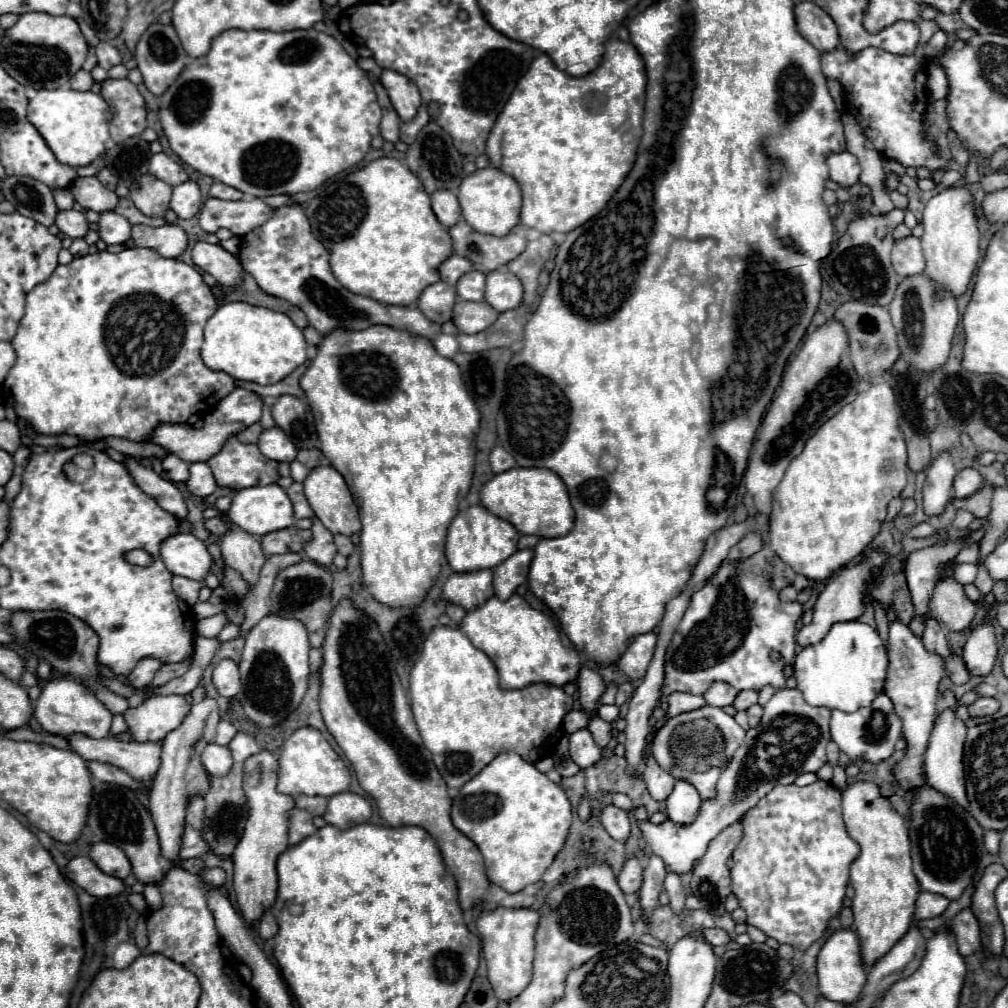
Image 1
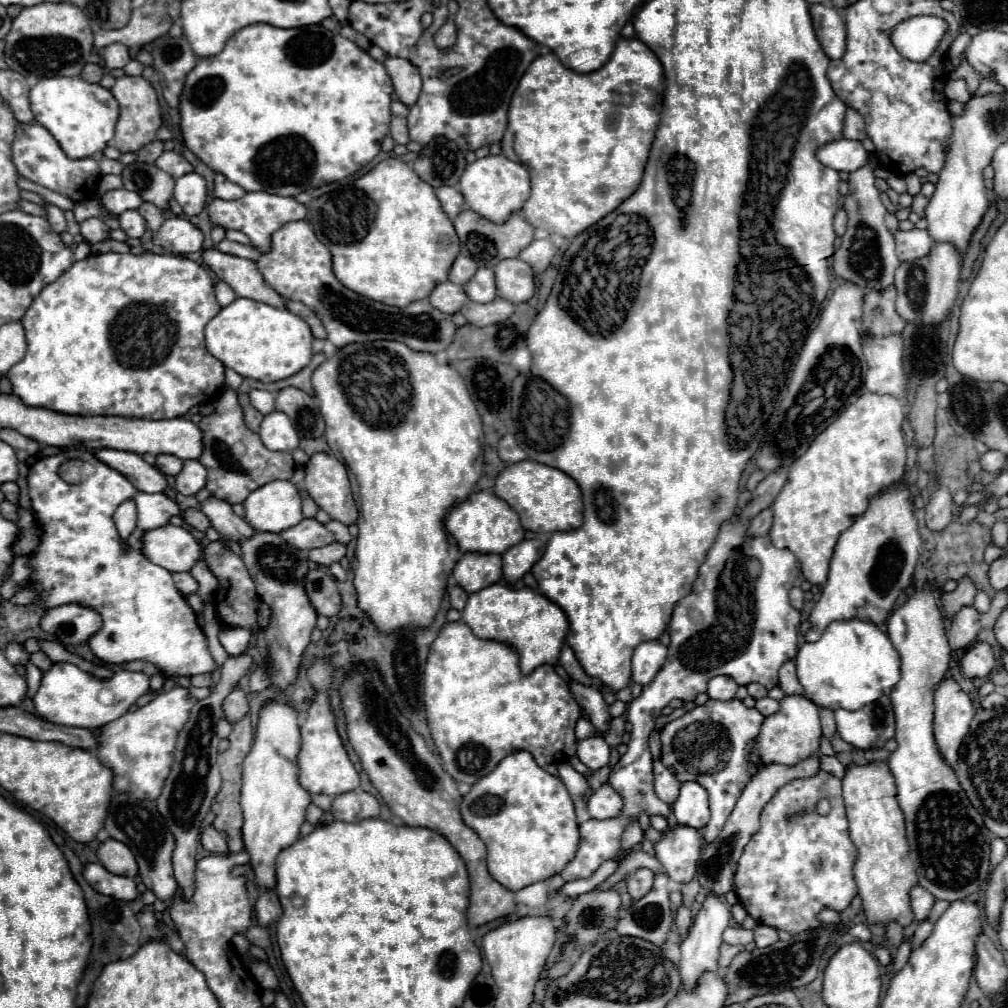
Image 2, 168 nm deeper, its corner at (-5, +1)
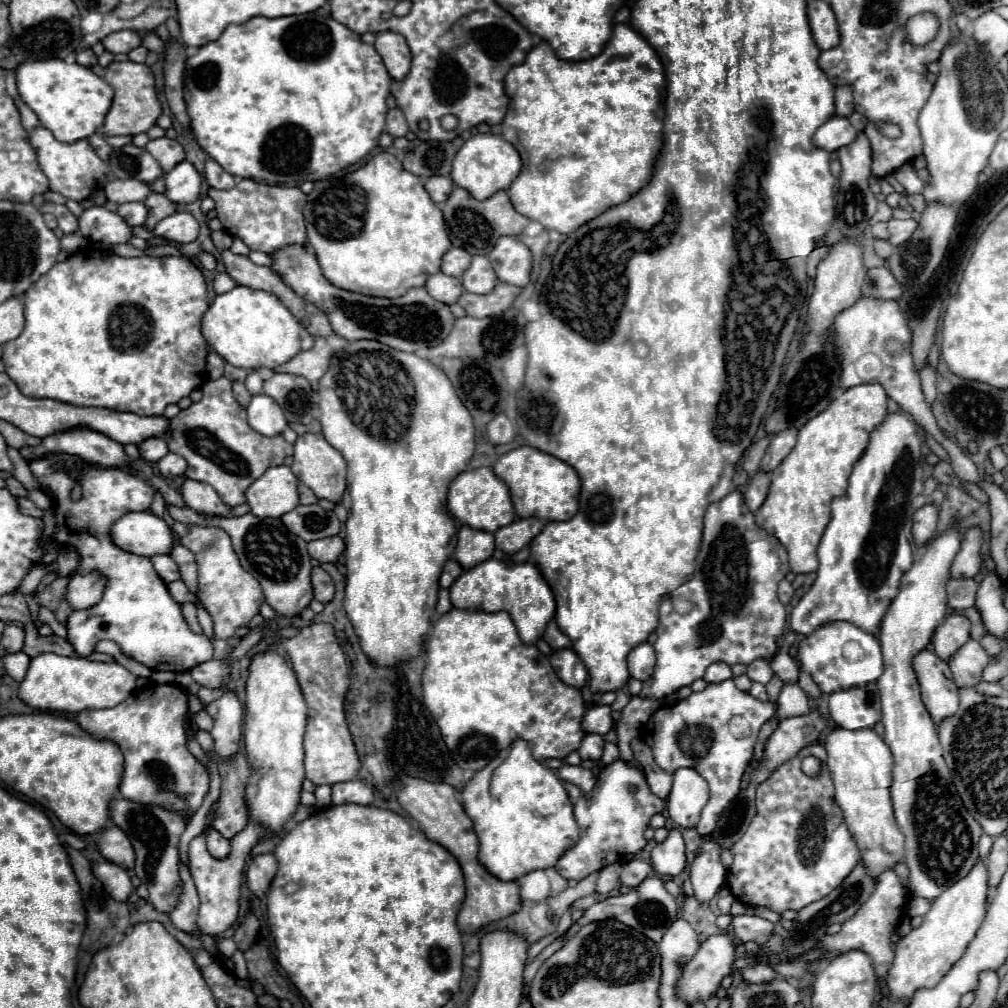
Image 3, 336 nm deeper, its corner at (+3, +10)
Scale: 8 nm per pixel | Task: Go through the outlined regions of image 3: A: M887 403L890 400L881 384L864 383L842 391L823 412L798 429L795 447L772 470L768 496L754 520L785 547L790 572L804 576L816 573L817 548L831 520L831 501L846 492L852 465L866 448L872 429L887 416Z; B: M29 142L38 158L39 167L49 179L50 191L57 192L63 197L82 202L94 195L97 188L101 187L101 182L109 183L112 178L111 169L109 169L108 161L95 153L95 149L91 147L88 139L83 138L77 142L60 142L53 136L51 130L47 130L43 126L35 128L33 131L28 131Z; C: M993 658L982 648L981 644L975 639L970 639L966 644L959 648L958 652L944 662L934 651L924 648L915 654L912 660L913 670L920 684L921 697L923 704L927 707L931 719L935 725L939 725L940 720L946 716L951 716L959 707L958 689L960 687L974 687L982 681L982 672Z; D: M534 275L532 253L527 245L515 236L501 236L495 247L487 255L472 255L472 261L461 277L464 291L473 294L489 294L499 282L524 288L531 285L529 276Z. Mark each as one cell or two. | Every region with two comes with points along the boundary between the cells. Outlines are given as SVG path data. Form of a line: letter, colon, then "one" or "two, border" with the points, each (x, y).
A: one
B: one
C: two, border (948, 662), (952, 680), (959, 687)
D: two, border (486, 255), (485, 257), (490, 262), (496, 277), (500, 281)

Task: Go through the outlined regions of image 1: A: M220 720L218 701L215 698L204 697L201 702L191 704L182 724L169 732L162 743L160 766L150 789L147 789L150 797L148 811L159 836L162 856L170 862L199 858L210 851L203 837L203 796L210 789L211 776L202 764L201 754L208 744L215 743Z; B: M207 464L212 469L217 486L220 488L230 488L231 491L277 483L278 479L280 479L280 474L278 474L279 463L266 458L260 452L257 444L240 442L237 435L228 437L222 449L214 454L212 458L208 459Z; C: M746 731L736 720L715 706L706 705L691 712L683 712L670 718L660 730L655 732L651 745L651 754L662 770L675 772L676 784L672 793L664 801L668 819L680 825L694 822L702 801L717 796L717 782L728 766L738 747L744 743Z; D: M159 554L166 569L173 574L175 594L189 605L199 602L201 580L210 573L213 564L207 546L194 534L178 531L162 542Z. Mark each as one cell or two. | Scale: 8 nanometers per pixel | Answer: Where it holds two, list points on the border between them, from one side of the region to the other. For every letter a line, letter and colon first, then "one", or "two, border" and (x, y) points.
A: two, border (202, 797), (195, 795), (186, 804), (180, 849), (178, 851), (180, 858)
B: one
C: two, border (677, 780), (683, 779), (687, 781), (697, 791), (702, 800)
D: two, border (173, 575), (181, 575), (200, 581)

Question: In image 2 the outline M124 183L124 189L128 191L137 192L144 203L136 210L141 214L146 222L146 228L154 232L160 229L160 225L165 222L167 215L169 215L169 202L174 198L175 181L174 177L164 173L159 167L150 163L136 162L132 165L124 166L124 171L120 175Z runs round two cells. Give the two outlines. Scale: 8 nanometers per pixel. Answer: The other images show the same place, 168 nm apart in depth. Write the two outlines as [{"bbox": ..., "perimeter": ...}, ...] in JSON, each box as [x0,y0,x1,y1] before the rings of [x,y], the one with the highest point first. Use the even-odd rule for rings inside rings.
[{"bbox":[120,162,174,215],"perimeter":[[[136,162],[124,166],[120,178],[124,189],[137,192],[144,202],[155,205],[155,208],[169,215],[169,202],[174,198],[174,177],[164,173],[154,164]]]},{"bbox":[136,202,167,232],"perimeter":[[[144,202],[136,210],[141,214],[141,217],[143,217],[146,222],[146,228],[152,232],[160,229],[160,225],[163,224],[167,218],[164,211],[155,208],[155,205],[152,205],[151,203]]]}]

